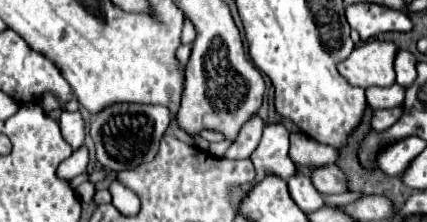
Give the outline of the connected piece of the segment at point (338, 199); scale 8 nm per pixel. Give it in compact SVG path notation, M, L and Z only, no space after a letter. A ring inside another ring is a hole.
M347 192L344 194L335 194L335 195L328 195L328 194L321 194L324 201L331 202L336 206L347 205L353 203L360 199L360 197L364 197L364 194L355 193L355 192Z

